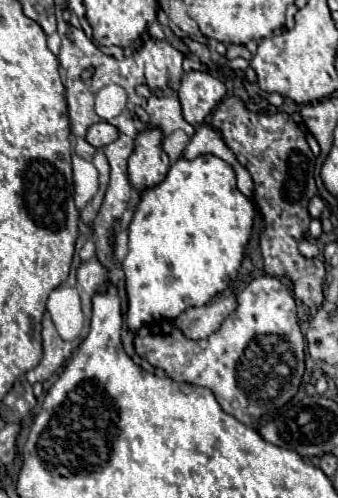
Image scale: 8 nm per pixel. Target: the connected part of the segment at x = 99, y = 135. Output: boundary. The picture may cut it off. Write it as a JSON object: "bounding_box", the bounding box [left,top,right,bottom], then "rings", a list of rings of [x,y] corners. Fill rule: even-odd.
{"bounding_box":[87,122,119,148],"rings":[[[97,122],[97,124],[93,124],[89,130],[87,130],[87,142],[91,144],[91,146],[95,146],[95,148],[103,148],[103,146],[107,146],[109,142],[113,142],[115,138],[119,136],[119,132],[117,132],[117,128],[115,126],[111,126],[111,124],[107,124],[107,122]]]}

